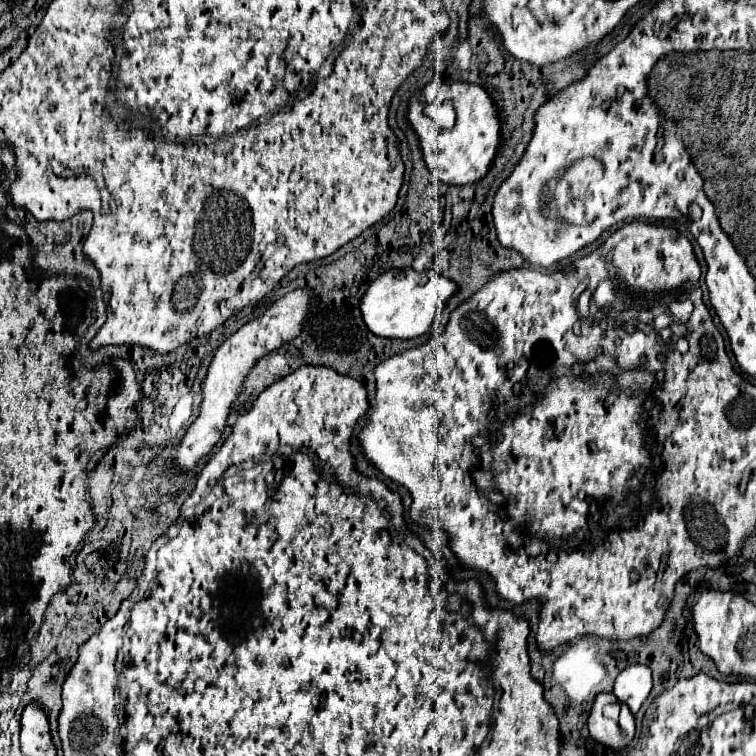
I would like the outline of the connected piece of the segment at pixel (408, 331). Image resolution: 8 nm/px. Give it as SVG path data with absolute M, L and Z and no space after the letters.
M396 269L382 273L370 287L366 289L366 295L362 295L362 319L366 327L378 335L378 337L390 337L390 339L410 339L426 333L436 313L440 313L448 299L458 291L456 283L442 277L434 269L428 271L414 271L408 269Z

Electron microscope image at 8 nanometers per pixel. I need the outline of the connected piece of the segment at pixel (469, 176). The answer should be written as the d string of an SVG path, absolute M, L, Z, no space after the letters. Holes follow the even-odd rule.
M434 83L430 85L438 93L438 97L452 97L456 103L458 119L452 129L442 129L438 127L430 117L422 113L424 105L428 103L428 87L422 91L420 97L412 97L406 109L406 117L414 133L418 135L422 153L426 163L430 165L432 173L448 183L448 185L468 185L468 183L478 183L490 169L498 145L500 145L500 119L498 119L498 109L492 103L490 95L482 85L472 85L472 83ZM442 85L442 87L440 87Z

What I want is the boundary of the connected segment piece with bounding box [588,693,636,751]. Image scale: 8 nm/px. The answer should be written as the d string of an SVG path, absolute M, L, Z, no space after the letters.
M600 693L596 697L592 713L588 717L588 731L590 731L590 737L596 743L618 751L618 749L622 749L624 745L628 745L634 739L634 731L636 731L634 715L630 713L630 709L626 705L622 705L622 717L618 721L612 721L612 719L604 717L604 713L602 713L602 707L606 703L614 703L612 693Z

